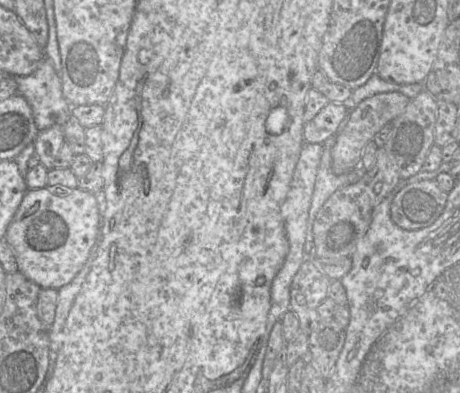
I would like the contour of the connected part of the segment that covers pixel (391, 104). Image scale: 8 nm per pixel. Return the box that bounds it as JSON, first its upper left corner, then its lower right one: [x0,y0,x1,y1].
[332,92,410,175]

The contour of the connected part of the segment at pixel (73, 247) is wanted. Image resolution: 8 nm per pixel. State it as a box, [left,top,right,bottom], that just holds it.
[4,188,101,289]

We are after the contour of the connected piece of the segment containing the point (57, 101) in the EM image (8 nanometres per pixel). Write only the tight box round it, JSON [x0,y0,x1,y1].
[14,59,72,131]

